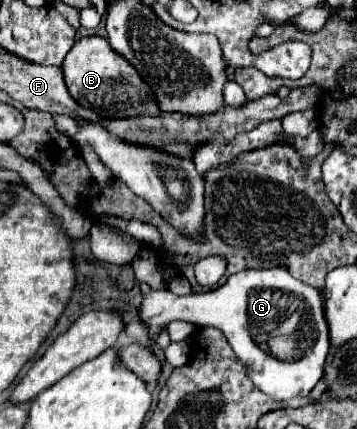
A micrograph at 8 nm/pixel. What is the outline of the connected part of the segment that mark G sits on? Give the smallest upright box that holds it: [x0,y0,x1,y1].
[139,268,329,400]

